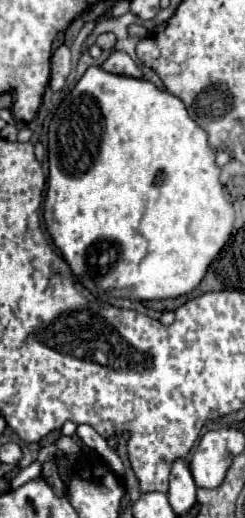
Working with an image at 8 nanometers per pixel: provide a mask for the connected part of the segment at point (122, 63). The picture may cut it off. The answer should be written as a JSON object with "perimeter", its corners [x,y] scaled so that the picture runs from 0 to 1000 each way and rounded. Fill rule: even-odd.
{"perimeter":[[[461,97],[453,108],[412,124],[420,135],[461,139],[461,143],[510,143],[510,147],[584,147],[559,124],[494,97]]]}

